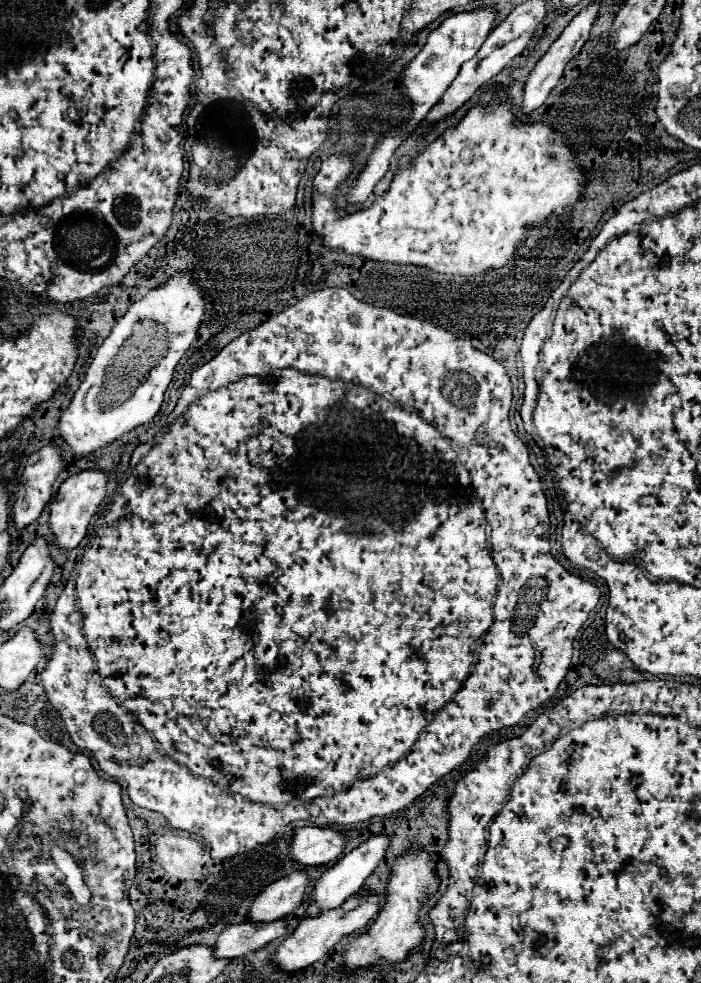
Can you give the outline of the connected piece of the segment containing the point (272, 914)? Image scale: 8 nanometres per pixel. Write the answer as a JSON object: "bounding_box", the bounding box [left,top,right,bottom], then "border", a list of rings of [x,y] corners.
{"bounding_box":[246,872,308,922],"border":[[[292,872],[272,884],[268,884],[252,902],[246,920],[250,922],[274,922],[296,910],[306,894],[308,878],[304,872]]]}

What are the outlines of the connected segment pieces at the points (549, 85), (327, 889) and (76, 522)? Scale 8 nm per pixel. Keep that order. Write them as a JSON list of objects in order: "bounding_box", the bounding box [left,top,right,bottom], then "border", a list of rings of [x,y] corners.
[{"bounding_box":[522,4,600,114],"border":[[[590,4],[586,6],[578,16],[572,18],[572,22],[564,28],[564,32],[558,36],[558,40],[548,48],[548,52],[540,58],[540,62],[532,68],[528,80],[526,80],[526,86],[524,86],[524,96],[522,96],[522,112],[524,114],[530,114],[532,110],[540,108],[544,104],[544,100],[548,98],[550,90],[556,86],[556,82],[562,78],[562,70],[564,66],[568,64],[568,60],[572,56],[576,56],[580,52],[580,48],[584,46],[584,42],[588,40],[588,34],[590,34],[590,26],[592,22],[596,20],[598,16],[598,10],[600,10],[600,4]]]},{"bounding_box":[306,836,388,918],"border":[[[372,836],[370,840],[366,840],[364,844],[360,844],[358,848],[354,848],[352,852],[348,852],[342,860],[338,860],[332,868],[328,868],[322,876],[320,876],[320,880],[316,882],[316,886],[314,886],[314,890],[312,890],[312,894],[310,894],[310,904],[308,904],[308,908],[306,908],[306,916],[308,918],[316,918],[316,916],[320,916],[324,910],[330,910],[330,908],[338,908],[346,898],[350,898],[350,896],[354,896],[360,888],[362,888],[362,884],[364,884],[364,880],[372,874],[372,870],[378,866],[378,862],[384,858],[384,852],[386,852],[386,848],[388,848],[388,838],[386,836]]]},{"bounding_box":[48,470,108,550],"border":[[[86,470],[86,472],[80,472],[76,476],[70,476],[60,486],[58,494],[50,500],[48,526],[50,526],[50,532],[54,534],[54,544],[60,550],[72,550],[72,548],[76,548],[80,544],[80,540],[84,538],[86,528],[90,524],[90,518],[94,516],[98,504],[106,496],[106,482],[108,482],[108,476],[104,472]]]}]

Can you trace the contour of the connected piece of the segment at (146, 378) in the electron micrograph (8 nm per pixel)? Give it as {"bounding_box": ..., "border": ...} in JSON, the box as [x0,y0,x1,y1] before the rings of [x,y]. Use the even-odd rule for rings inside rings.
{"bounding_box":[58,274,204,458],"border":[[[188,274],[172,276],[164,286],[158,286],[146,294],[144,300],[134,302],[128,312],[116,322],[110,336],[98,348],[92,364],[86,370],[86,378],[76,390],[70,406],[62,412],[58,422],[58,434],[72,448],[74,458],[84,458],[106,444],[120,440],[124,434],[140,424],[148,424],[158,414],[164,392],[172,380],[172,372],[178,360],[184,356],[188,346],[198,334],[198,326],[204,316],[204,298],[200,288],[196,288]]]}

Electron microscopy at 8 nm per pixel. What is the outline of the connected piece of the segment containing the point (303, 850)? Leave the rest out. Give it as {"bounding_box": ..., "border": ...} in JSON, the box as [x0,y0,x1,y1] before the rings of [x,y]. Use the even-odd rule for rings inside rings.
{"bounding_box":[288,828,344,866],"border":[[[296,828],[288,856],[302,866],[320,866],[336,860],[342,854],[344,844],[344,836],[332,828]]]}

